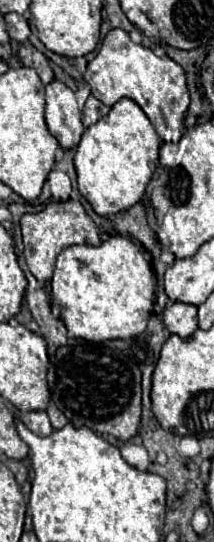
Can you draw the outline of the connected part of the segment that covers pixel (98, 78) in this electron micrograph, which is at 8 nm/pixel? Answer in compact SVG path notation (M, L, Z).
M113 28L101 42L97 56L87 64L83 79L89 84L91 94L107 106L113 106L121 98L131 98L137 102L157 128L157 134L163 142L181 140L185 132L183 118L189 108L189 92L185 70L171 58L155 56L149 48L135 44L125 30Z

